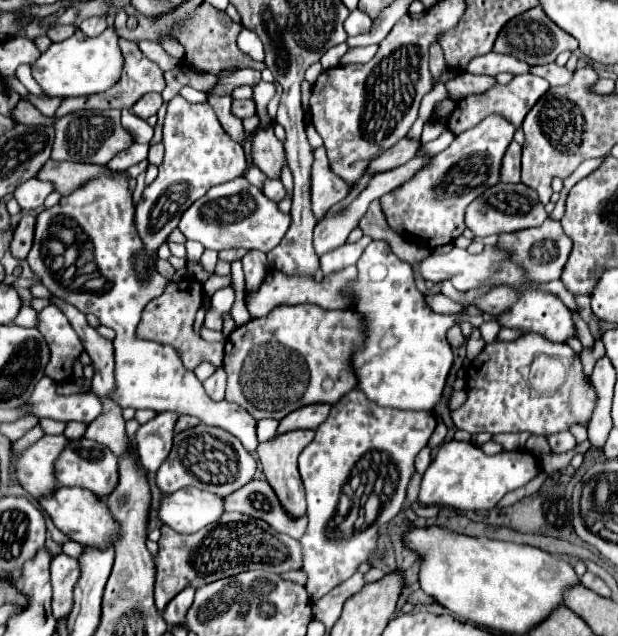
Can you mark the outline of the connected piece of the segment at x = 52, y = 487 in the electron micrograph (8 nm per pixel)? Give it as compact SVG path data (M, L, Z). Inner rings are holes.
M43 435L35 445L31 445L17 461L17 479L23 489L27 489L35 499L51 495L57 491L57 477L53 475L53 463L61 455L69 439L65 435Z

